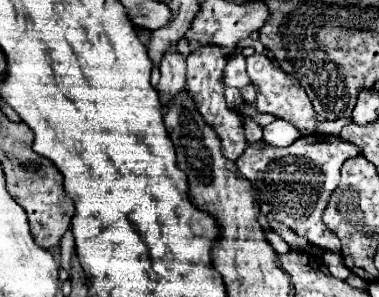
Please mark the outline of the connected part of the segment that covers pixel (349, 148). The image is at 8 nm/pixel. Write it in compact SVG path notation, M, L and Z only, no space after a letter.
M310 134L284 148L252 142L246 146L236 164L242 176L248 178L254 188L258 188L260 200L270 206L270 214L274 220L286 224L296 234L304 236L310 244L320 246L322 250L340 252L338 236L322 224L322 210L328 202L328 196L340 182L342 164L358 154L360 150L354 144L346 144L338 136Z

